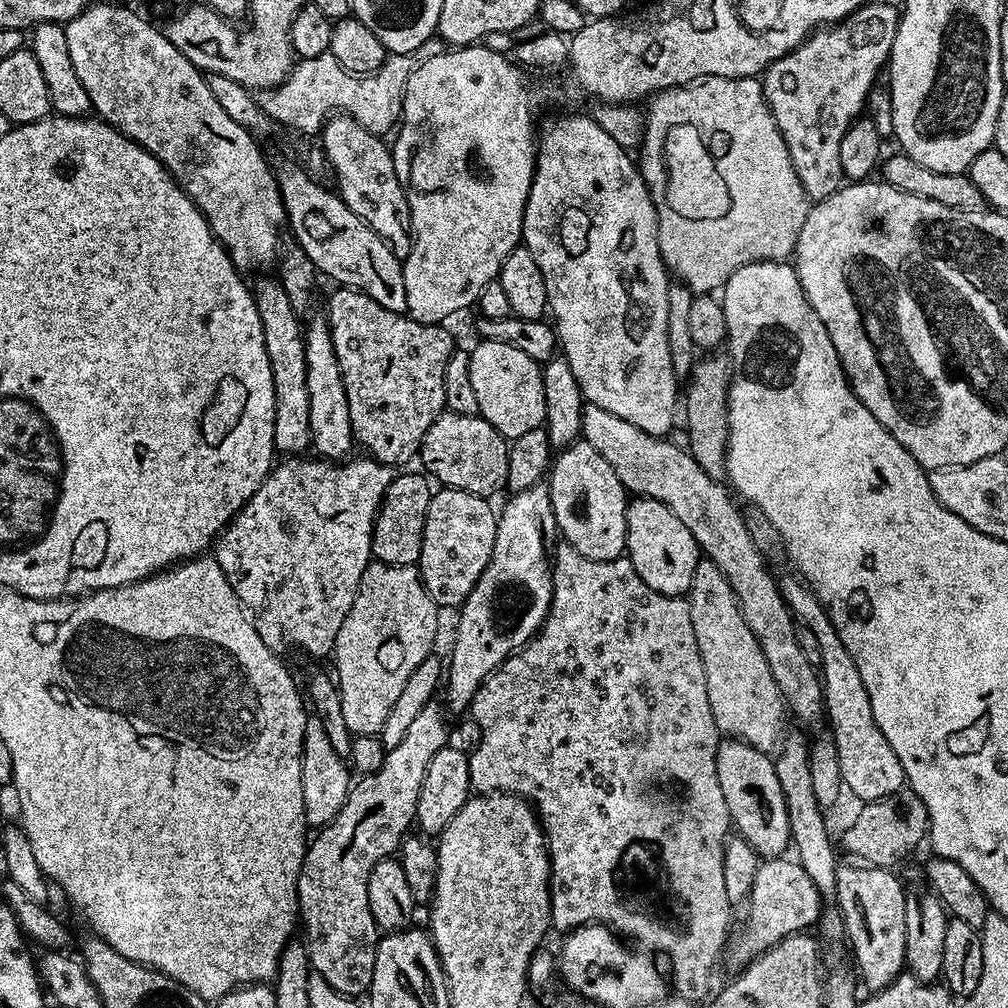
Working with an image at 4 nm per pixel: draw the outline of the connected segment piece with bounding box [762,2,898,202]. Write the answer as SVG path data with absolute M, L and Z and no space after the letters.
M866 2L844 20L821 27L808 35L793 52L787 52L782 58L775 60L762 73L764 101L774 114L774 122L778 122L778 130L786 142L786 150L790 150L790 162L794 162L794 170L809 201L825 200L845 183L842 158L838 158L838 146L842 146L842 134L846 134L848 127L865 111L870 90L879 77L876 75L885 71L892 54L897 23L897 5L895 8L892 4Z

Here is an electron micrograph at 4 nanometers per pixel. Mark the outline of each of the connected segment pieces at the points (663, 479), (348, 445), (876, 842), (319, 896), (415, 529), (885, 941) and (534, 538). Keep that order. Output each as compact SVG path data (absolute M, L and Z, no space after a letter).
M585 403L580 434L590 446L594 446L594 450L598 450L598 454L602 454L602 458L606 458L606 462L610 462L624 489L637 497L649 496L651 500L662 502L678 514L686 530L694 534L694 542L701 553L718 566L720 573L730 582L732 593L740 603L742 618L746 626L750 626L766 658L770 674L774 674L774 682L787 711L791 715L793 712L804 724L812 726L819 720L821 723L826 713L824 686L817 665L808 661L802 646L798 646L797 621L784 604L777 577L772 577L764 561L767 560L765 553L754 546L744 512L732 501L733 493L727 487L724 489L717 477L706 474L687 447L680 445L679 448L664 436L646 434L646 430L638 430L638 426L626 422L626 418L602 410L602 406Z
M316 314L304 328L306 352L306 394L310 396L310 444L317 457L343 462L353 455L354 441L350 426L350 406L346 402L346 386L342 382L342 370L334 354L334 342L327 319Z
M905 786L887 800L873 800L865 803L862 814L855 820L842 841L843 847L853 852L853 857L864 862L879 862L884 866L900 864L928 835L928 815L922 798Z
M433 702L422 706L422 711L411 721L411 725L407 727L406 734L403 735L402 742L398 746L386 751L385 760L377 772L370 772L359 777L360 781L353 783L348 789L348 797L342 806L342 810L338 810L338 814L334 819L325 824L323 828L315 833L316 837L311 837L310 843L307 845L304 853L304 861L302 862L302 870L298 878L298 886L296 887L296 902L298 905L298 920L302 925L304 924L304 937L302 943L305 950L308 952L308 962L311 971L322 974L322 978L326 978L326 982L330 982L330 986L334 990L338 990L338 994L343 996L350 996L353 998L360 998L367 993L372 986L372 979L374 978L374 958L376 957L376 946L378 943L378 929L374 922L374 914L370 914L370 902L368 901L368 883L370 882L370 870L374 870L374 866L378 862L389 859L399 849L400 845L404 843L406 837L409 835L408 827L413 827L416 819L416 807L418 806L418 794L422 790L422 778L426 778L426 766L430 766L430 762L434 758L434 754L438 754L438 750L442 750L448 743L448 724L444 721L446 712L443 707L438 706L439 703Z
M419 471L417 472L408 472L405 476L393 475L390 486L382 498L372 531L372 554L379 563L396 564L399 568L407 564L419 565L426 510L432 501L434 488Z
M852 862L856 864L844 864L841 863L836 870L836 903L840 906L840 913L844 919L844 935L846 937L847 943L850 945L852 943L852 956L856 959L855 971L858 973L860 971L859 979L862 981L864 979L864 984L868 987L867 991L869 993L881 992L886 986L890 986L890 982L894 982L897 978L905 971L906 965L904 959L906 958L906 889L900 885L900 880L895 876L895 871L889 870L884 866L865 866L860 862Z
M541 482L522 493L512 494L507 498L509 499L508 505L502 510L499 509L498 512L494 550L490 554L490 562L486 570L482 572L482 578L478 578L474 590L470 590L466 602L458 609L460 621L456 624L456 641L452 644L452 661L447 661L446 683L442 688L442 696L444 692L445 698L448 699L446 708L449 713L467 713L471 709L472 699L479 690L481 682L503 660L519 652L539 632L552 605L554 568L550 563L550 545L557 539L558 529L548 485Z

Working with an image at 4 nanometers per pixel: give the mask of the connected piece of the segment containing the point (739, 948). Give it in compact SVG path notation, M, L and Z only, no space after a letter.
M768 858L763 861L754 878L754 886L748 895L744 929L733 931L729 935L722 957L725 965L743 970L752 961L758 959L768 948L773 948L788 936L803 933L817 923L822 911L822 901L818 894L818 886L810 882L810 874L795 859Z

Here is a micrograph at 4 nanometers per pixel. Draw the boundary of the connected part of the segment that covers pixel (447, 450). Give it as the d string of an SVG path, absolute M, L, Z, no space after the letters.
M445 410L430 426L430 430L426 430L420 443L418 460L424 463L423 471L437 485L492 498L508 482L508 445L506 437L490 426L483 416L454 414Z

